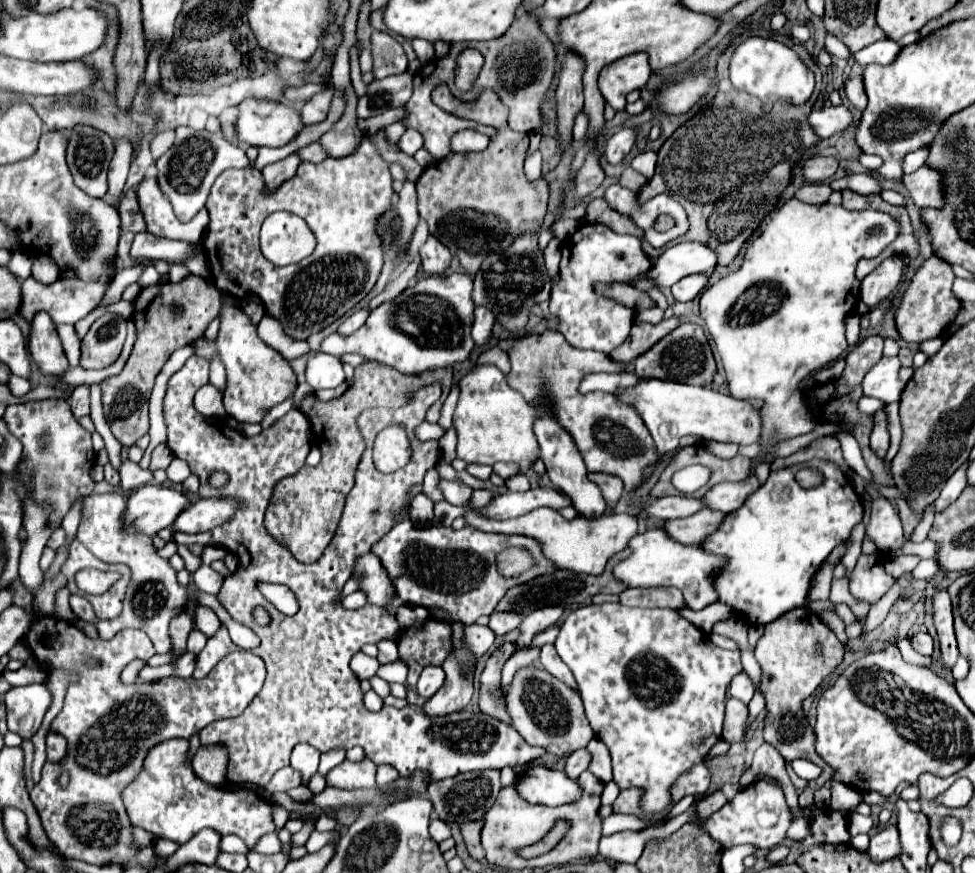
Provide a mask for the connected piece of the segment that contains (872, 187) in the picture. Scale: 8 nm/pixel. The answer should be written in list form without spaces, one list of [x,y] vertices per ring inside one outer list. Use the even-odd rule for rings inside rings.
[[[846,175],[846,177],[842,177],[842,179],[832,181],[830,187],[832,187],[834,191],[852,189],[852,191],[862,193],[862,195],[872,195],[872,193],[880,193],[880,191],[882,191],[878,179],[874,179],[874,177],[870,177],[870,175]]]

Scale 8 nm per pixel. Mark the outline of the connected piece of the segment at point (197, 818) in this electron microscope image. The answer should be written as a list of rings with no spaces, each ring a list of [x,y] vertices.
[[[170,739],[150,749],[142,773],[122,793],[134,827],[142,827],[156,837],[166,837],[176,843],[186,843],[200,829],[210,827],[220,835],[238,835],[248,849],[252,849],[262,835],[276,829],[272,819],[274,805],[270,801],[256,795],[252,789],[230,791],[206,785],[206,781],[192,771],[192,765],[186,765],[188,749],[190,743],[186,739]]]

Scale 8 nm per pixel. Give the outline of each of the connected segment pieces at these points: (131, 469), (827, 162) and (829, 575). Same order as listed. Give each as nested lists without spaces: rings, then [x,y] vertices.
[[[127,460],[123,462],[119,469],[120,484],[125,491],[136,489],[138,483],[151,484],[154,480],[149,469],[141,469],[138,464]]]
[[[810,157],[802,163],[802,173],[806,177],[806,181],[814,183],[814,181],[824,181],[828,177],[832,177],[838,169],[838,161],[834,157]]]
[[[824,563],[814,575],[814,581],[810,583],[810,599],[828,599],[836,563]]]

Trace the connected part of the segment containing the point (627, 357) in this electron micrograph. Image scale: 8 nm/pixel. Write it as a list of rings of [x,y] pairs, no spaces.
[[[676,317],[664,319],[664,321],[656,323],[656,325],[634,323],[632,331],[630,331],[630,337],[618,349],[614,349],[610,353],[610,359],[618,361],[618,363],[630,363],[638,355],[646,353],[658,339],[662,339],[664,335],[668,335],[676,327],[678,327],[678,319]]]

